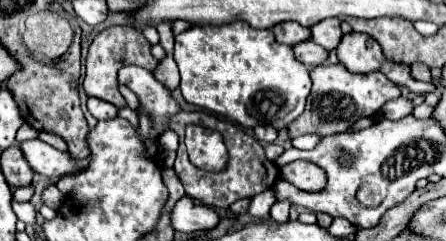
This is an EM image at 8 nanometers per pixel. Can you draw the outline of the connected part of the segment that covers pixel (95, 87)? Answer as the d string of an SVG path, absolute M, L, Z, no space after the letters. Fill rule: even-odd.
M114 25L98 33L88 49L88 59L86 59L86 79L84 79L84 91L88 97L98 97L104 99L116 107L126 107L126 99L118 91L118 71L122 65L138 65L148 71L154 71L158 67L158 59L154 63L154 57L150 53L152 45L146 41L140 29L132 25Z

